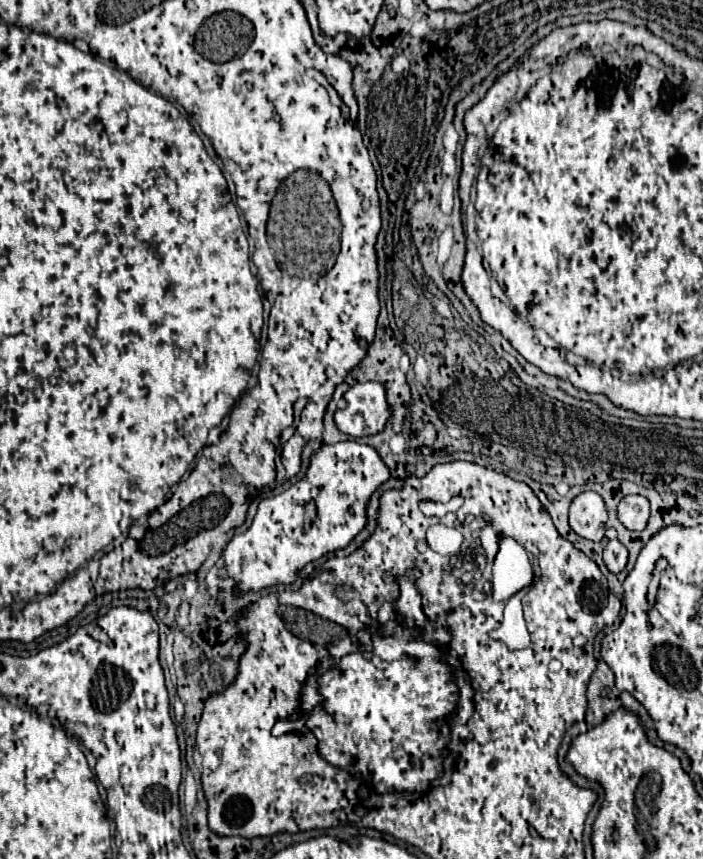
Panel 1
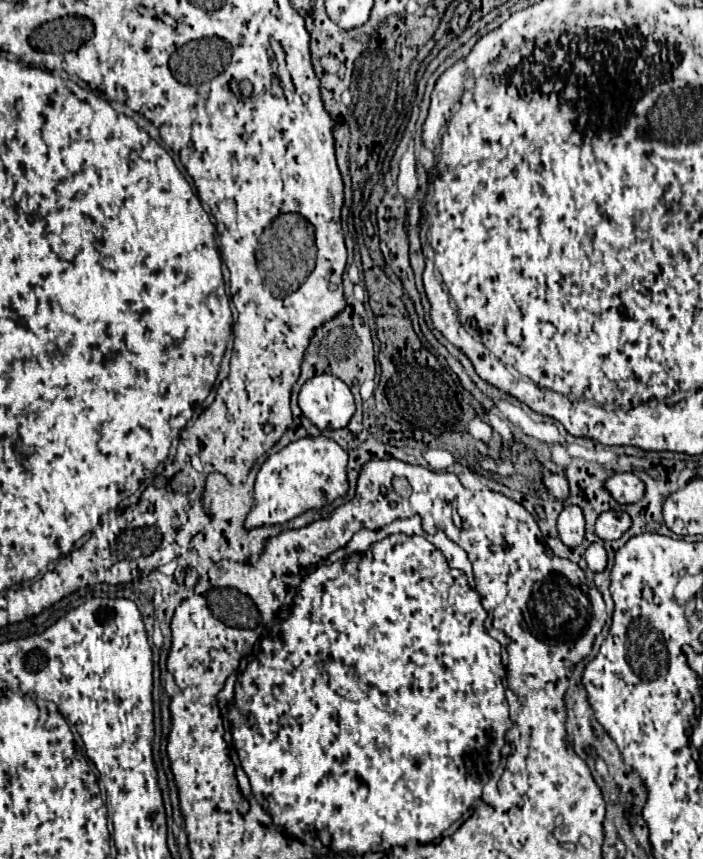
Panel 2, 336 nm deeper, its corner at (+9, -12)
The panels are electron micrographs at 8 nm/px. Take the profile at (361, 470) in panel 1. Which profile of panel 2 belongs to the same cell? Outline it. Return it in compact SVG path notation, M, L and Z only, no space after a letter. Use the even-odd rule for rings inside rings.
M318 436L302 438L266 458L256 478L256 506L246 518L246 530L290 522L308 510L324 508L348 494L348 454L336 442Z

